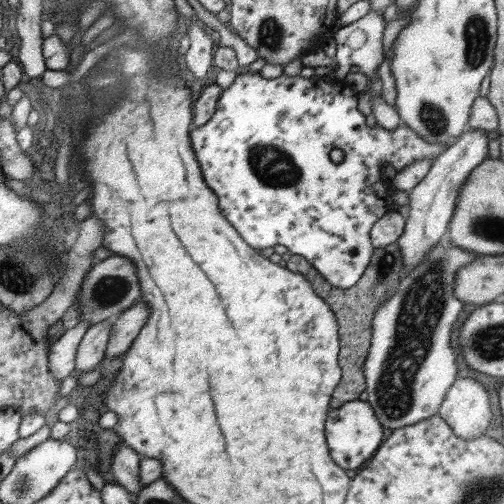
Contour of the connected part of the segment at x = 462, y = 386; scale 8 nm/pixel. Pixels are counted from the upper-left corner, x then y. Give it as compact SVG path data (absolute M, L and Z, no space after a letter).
M456 378L437 411L461 438L473 438L485 432L491 420L489 394L485 386L473 378Z

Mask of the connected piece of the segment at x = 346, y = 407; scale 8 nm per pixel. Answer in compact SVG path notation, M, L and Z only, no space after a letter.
M355 399L331 410L325 420L325 438L331 460L345 471L350 472L371 458L383 440L383 428L367 401Z

